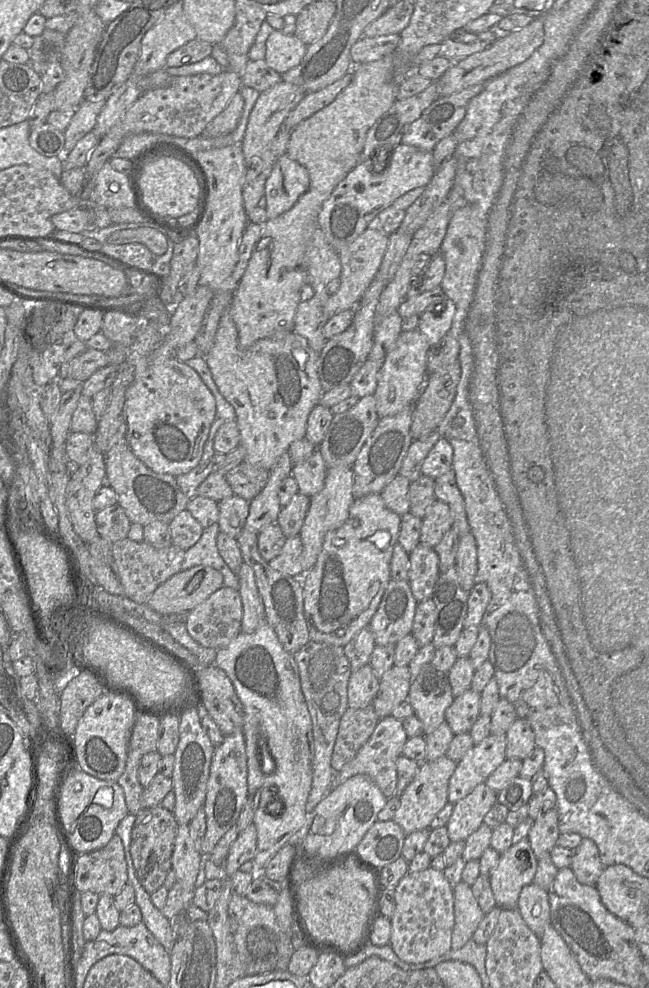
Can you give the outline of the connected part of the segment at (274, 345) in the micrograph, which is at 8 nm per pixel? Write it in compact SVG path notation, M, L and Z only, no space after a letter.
M230 306L224 311L213 346L204 358L219 391L235 409L240 445L246 450L244 461L270 471L294 441L306 437L309 414L320 403L323 394L318 376L319 357L320 355L309 347L307 340L294 331L283 338L260 339L248 349L242 349L239 346L238 331L230 313Z

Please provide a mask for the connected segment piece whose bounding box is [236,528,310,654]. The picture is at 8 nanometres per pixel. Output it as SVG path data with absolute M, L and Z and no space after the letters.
M243 528L236 538L243 561L252 567L257 588L265 608L268 624L275 631L283 648L293 654L310 641L308 626L304 614L304 592L302 577L291 577L270 568L258 549L258 533Z

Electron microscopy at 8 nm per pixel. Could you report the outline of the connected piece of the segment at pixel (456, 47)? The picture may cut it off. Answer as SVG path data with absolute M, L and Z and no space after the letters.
M497 26L483 32L457 29L442 42L441 54L452 61L457 61L479 52L497 39L496 29Z

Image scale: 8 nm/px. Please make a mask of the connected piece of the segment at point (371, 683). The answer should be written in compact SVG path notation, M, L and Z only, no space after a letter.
M367 664L351 673L348 682L348 706L364 708L372 704L380 686L380 679Z

